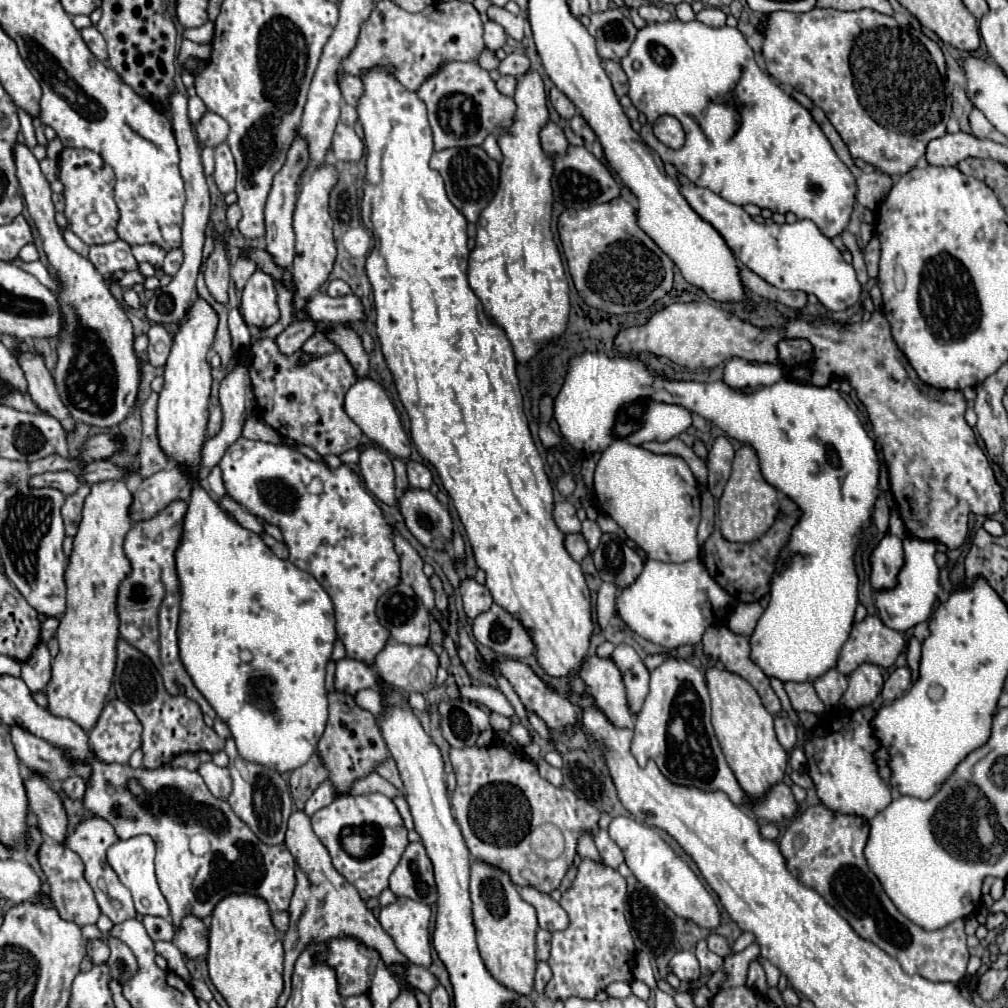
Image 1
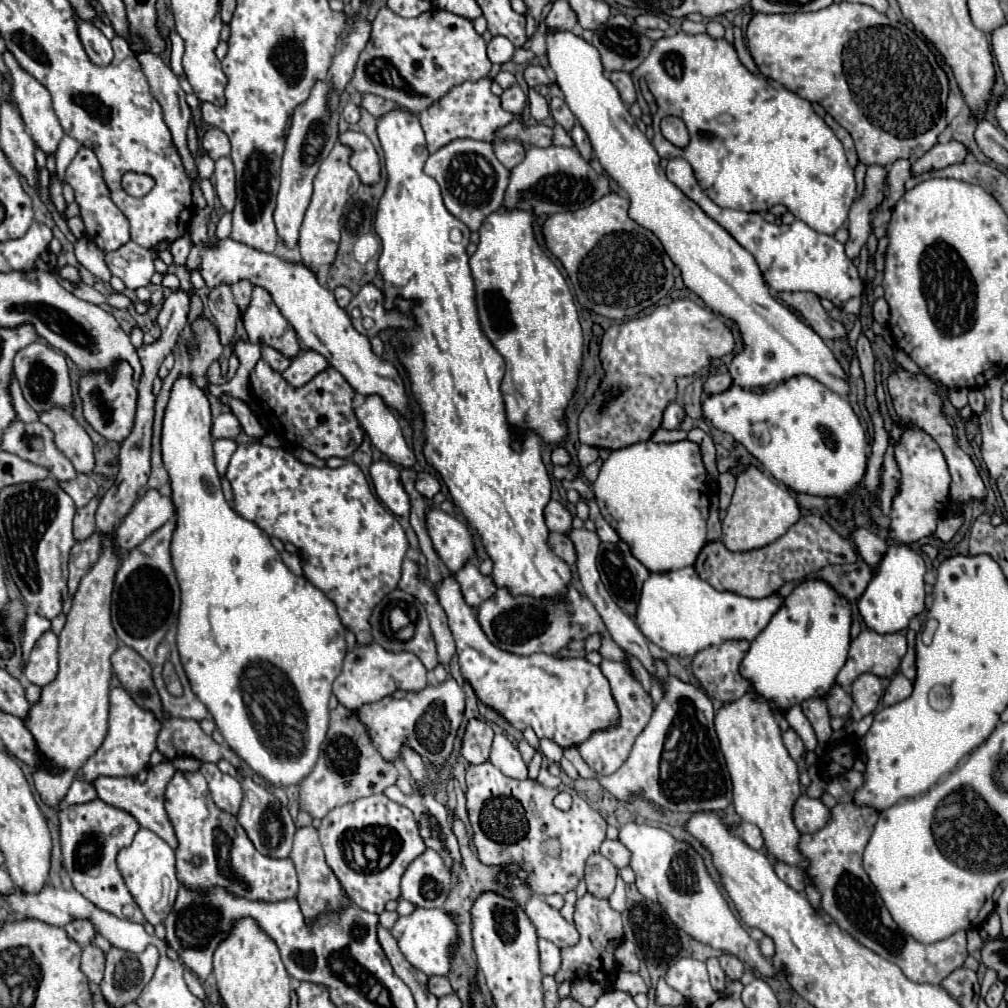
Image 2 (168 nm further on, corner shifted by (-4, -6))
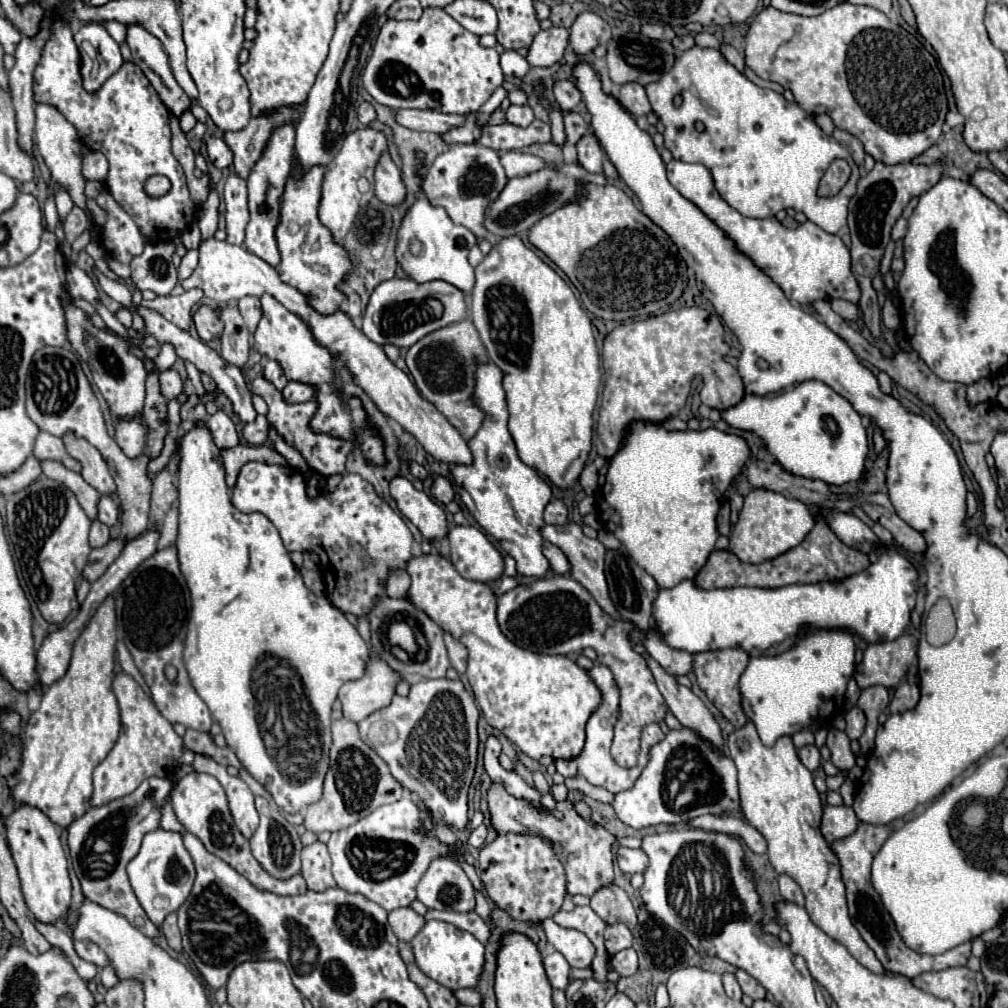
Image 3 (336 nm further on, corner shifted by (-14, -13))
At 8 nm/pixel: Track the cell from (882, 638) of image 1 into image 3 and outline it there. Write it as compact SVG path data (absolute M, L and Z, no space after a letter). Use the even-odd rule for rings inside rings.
M903 633L891 643L869 645L863 653L863 661L855 671L857 685L861 689L871 685L883 685L895 689L905 677L907 669L917 659L917 637Z

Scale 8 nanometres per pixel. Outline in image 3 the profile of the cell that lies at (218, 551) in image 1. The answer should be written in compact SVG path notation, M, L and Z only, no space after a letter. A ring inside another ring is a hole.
M199 423L195 429L185 433L181 447L179 447L181 463L179 463L179 537L177 537L177 553L179 553L179 565L181 573L187 581L187 587L191 591L191 619L187 627L187 639L185 639L185 651L183 661L189 671L189 679L197 691L197 695L205 701L205 705L211 709L213 719L221 725L221 733L227 739L227 745L233 749L241 765L249 771L253 779L257 779L265 791L273 797L273 801L285 811L285 813L299 813L307 805L321 799L323 791L323 779L329 769L329 747L331 747L331 705L337 699L337 691L345 681L359 679L365 673L367 661L369 661L369 645L361 639L357 629L347 621L347 617L327 599L317 597L311 593L301 573L291 563L289 551L283 547L283 541L279 537L279 531L275 525L263 515L263 513L241 513L233 507L227 485L225 485L225 469L223 459L219 453L219 447L213 443L211 433Z

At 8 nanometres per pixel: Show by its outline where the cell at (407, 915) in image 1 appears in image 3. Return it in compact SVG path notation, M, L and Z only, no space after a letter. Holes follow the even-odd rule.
M427 921L419 935L411 941L419 969L433 981L449 987L453 991L465 987L477 987L483 965L485 965L485 947L467 931L457 929L445 921Z

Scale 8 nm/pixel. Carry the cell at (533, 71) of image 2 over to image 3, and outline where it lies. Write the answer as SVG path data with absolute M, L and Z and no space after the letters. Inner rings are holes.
M557 81L553 85L553 91L561 111L573 111L573 107L581 103L581 91L575 87L573 81Z

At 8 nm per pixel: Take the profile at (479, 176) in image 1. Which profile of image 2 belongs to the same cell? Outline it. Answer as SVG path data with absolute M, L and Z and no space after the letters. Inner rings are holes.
M469 138L451 142L449 146L437 150L437 154L431 154L425 164L425 172L439 182L447 210L455 218L465 222L469 230L479 230L481 222L491 212L503 206L505 190L509 186L509 176L511 176L511 172L495 158L493 144L473 142Z

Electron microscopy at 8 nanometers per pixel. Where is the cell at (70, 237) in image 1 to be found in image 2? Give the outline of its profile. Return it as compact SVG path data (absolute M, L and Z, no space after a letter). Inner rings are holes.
M79 238L75 242L75 256L91 274L101 278L103 282L109 282L111 274L109 274L109 268L105 264L105 260L103 260L105 252L99 250L97 246L93 246L93 242L89 242L87 238Z

